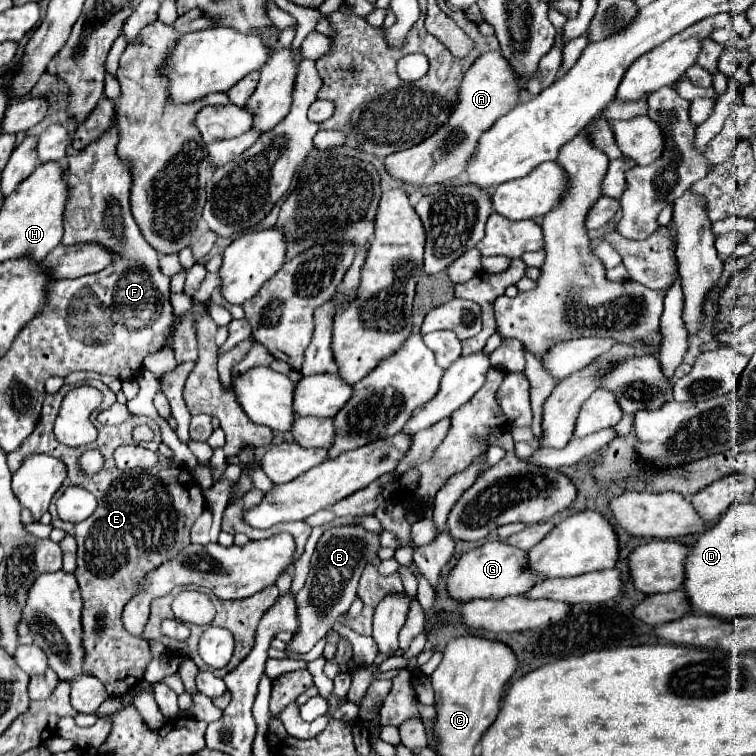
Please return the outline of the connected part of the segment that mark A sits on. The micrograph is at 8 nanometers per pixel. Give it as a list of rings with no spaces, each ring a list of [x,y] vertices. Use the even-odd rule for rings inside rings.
[[[489,51],[481,55],[457,91],[457,103],[449,115],[449,119],[437,129],[429,139],[421,141],[419,145],[387,155],[385,169],[393,179],[405,181],[409,185],[437,185],[459,177],[465,171],[465,159],[473,155],[473,147],[477,139],[493,125],[505,111],[511,111],[515,105],[521,103],[521,85],[517,83],[517,75],[509,71],[509,63],[501,59],[501,51]]]

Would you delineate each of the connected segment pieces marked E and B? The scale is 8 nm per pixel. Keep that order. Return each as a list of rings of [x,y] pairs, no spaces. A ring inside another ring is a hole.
[[[91,381],[89,385],[97,387],[103,394],[103,403],[91,414],[91,422],[99,432],[99,437],[95,441],[81,445],[81,447],[67,447],[55,439],[53,419],[57,417],[59,405],[67,391],[71,389],[71,385],[67,385],[67,387],[61,387],[57,393],[45,393],[41,417],[37,421],[35,431],[23,441],[23,445],[17,451],[7,455],[7,465],[11,471],[17,471],[17,461],[21,465],[23,459],[37,455],[37,453],[59,457],[67,465],[69,475],[53,497],[53,507],[51,507],[53,527],[65,529],[69,535],[75,537],[75,541],[79,545],[77,569],[99,573],[99,575],[91,575],[91,573],[75,575],[77,583],[79,583],[81,597],[83,597],[83,613],[81,613],[83,649],[85,649],[83,671],[93,677],[99,677],[105,683],[111,697],[121,697],[121,695],[127,695],[127,691],[133,689],[143,679],[143,673],[145,673],[149,661],[153,659],[153,655],[149,651],[149,643],[145,639],[127,633],[125,629],[119,629],[121,627],[121,611],[123,611],[125,603],[133,597],[133,591],[137,591],[141,579],[145,577],[145,571],[151,571],[153,567],[157,567],[157,563],[165,563],[165,559],[171,559],[173,555],[177,555],[177,551],[181,551],[181,547],[187,545],[189,531],[191,531],[195,519],[205,509],[205,499],[203,499],[201,487],[197,485],[193,475],[185,469],[173,467],[169,463],[169,459],[165,459],[165,457],[159,457],[157,465],[151,469],[145,469],[145,471],[141,471],[141,469],[131,469],[131,473],[119,471],[113,461],[113,451],[119,445],[135,445],[137,443],[137,445],[145,445],[147,449],[153,449],[153,453],[157,453],[159,425],[153,419],[141,417],[141,415],[137,419],[129,419],[121,427],[101,424],[97,420],[98,414],[116,402],[116,395],[102,381]],[[141,423],[147,423],[153,431],[153,439],[149,443],[139,443],[131,435],[133,429]],[[87,449],[101,449],[101,453],[105,457],[103,469],[93,477],[83,475],[77,465],[77,457]],[[69,485],[85,487],[89,493],[93,493],[97,497],[99,507],[83,523],[65,523],[57,515],[55,501],[61,497],[61,493]]]
[[[333,527],[325,531],[311,557],[311,567],[303,589],[295,595],[299,629],[287,643],[289,653],[309,653],[315,643],[325,637],[343,613],[349,611],[357,597],[357,583],[367,561],[379,551],[379,535],[369,533],[363,527]]]

